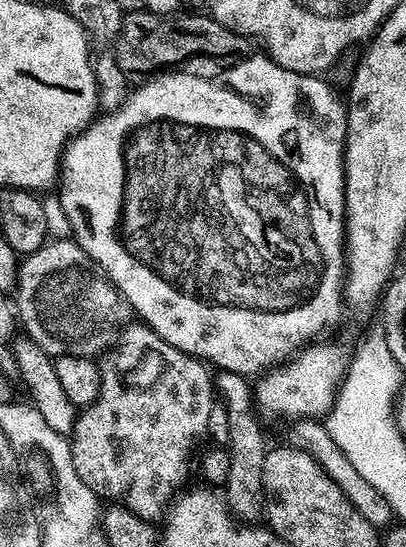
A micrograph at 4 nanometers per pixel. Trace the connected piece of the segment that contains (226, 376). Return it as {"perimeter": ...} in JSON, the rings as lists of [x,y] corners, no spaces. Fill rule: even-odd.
{"perimeter":[[[218,370],[215,375],[215,395],[220,406],[227,413],[229,441],[227,452],[230,468],[227,469],[223,484],[223,495],[234,516],[245,521],[253,521],[262,514],[265,505],[263,493],[263,461],[267,450],[265,435],[261,432],[261,423],[257,420],[258,408],[255,406],[255,391],[250,380],[239,373]]]}

